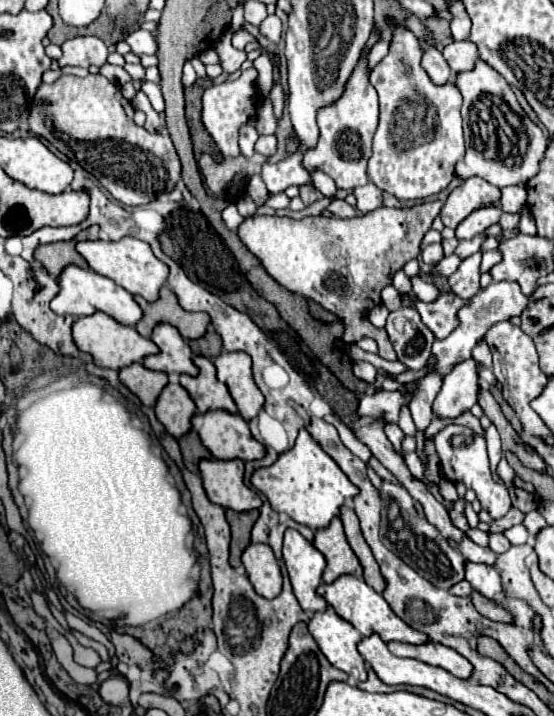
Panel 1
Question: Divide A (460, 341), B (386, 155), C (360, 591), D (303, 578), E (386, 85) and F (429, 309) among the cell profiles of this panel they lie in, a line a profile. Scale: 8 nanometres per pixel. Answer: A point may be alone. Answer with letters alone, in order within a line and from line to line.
A
B E
C
D
F

